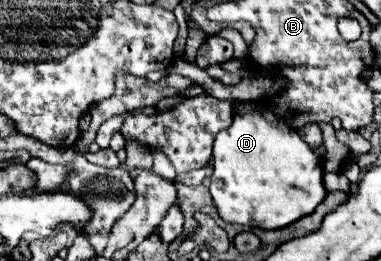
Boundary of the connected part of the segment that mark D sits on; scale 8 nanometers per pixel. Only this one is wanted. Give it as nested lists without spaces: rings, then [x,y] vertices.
[[[242,102],[230,128],[218,132],[214,140],[214,156],[212,156],[214,172],[210,176],[210,194],[220,216],[230,224],[256,226],[264,230],[284,228],[302,216],[314,212],[314,208],[324,200],[326,190],[322,184],[322,160],[312,152],[312,148],[298,136],[294,128],[282,122],[276,114],[268,110],[260,110],[256,102]]]

